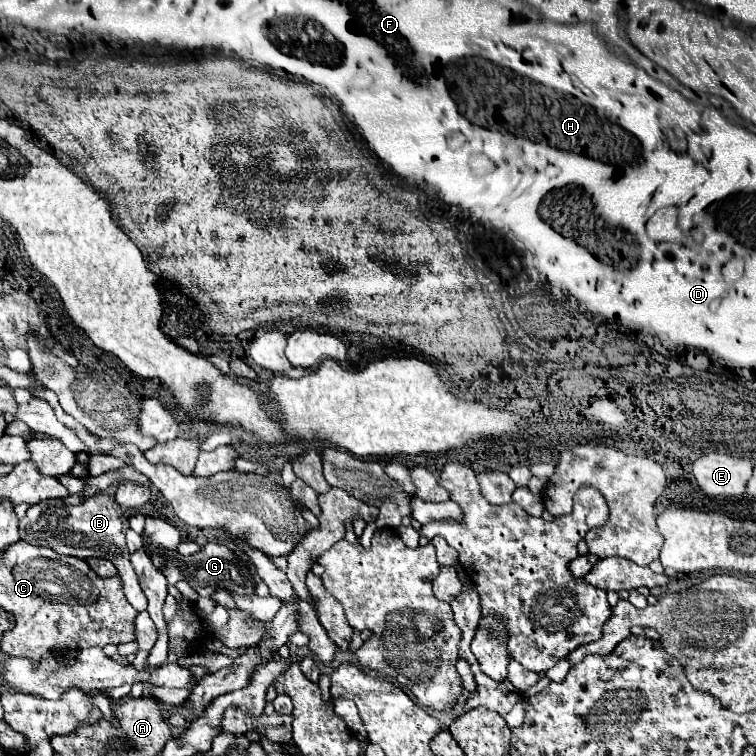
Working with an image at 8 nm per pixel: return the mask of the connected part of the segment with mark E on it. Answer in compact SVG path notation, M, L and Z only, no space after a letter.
M706 453L698 461L694 461L694 477L700 489L710 497L734 497L746 493L746 483L752 477L752 461L732 457L726 453Z

